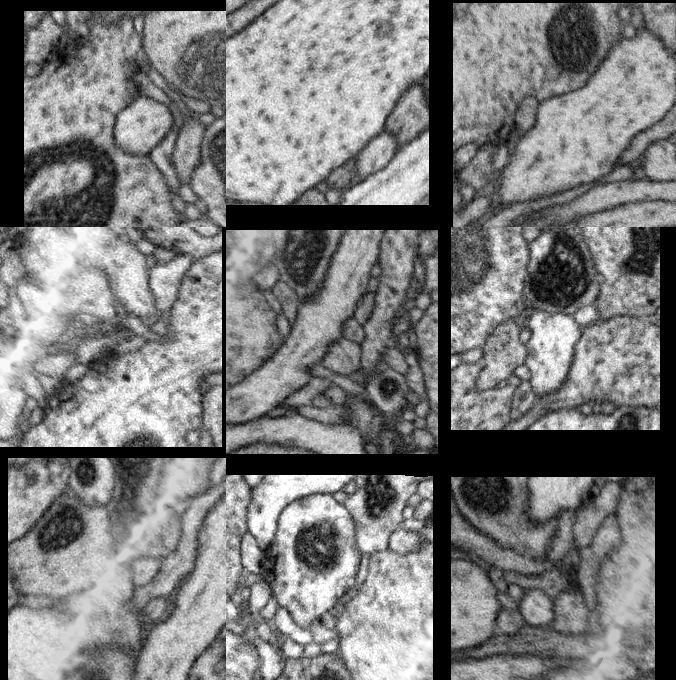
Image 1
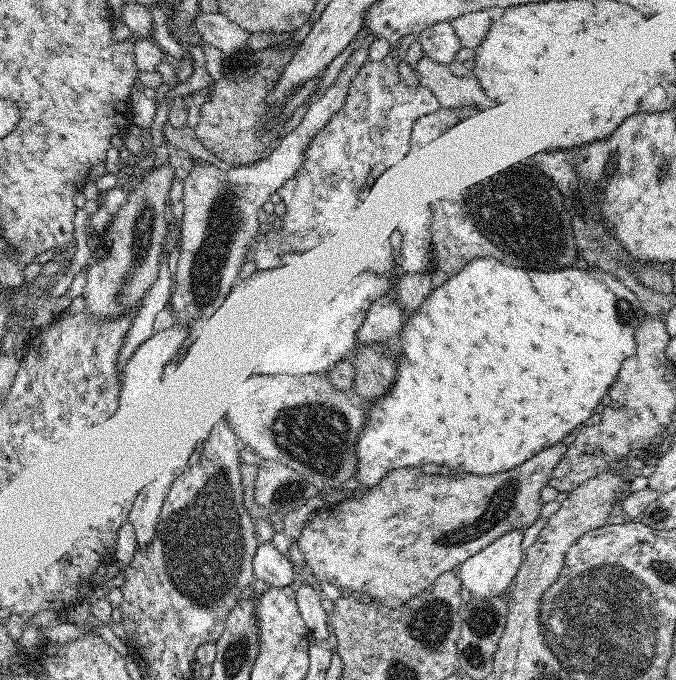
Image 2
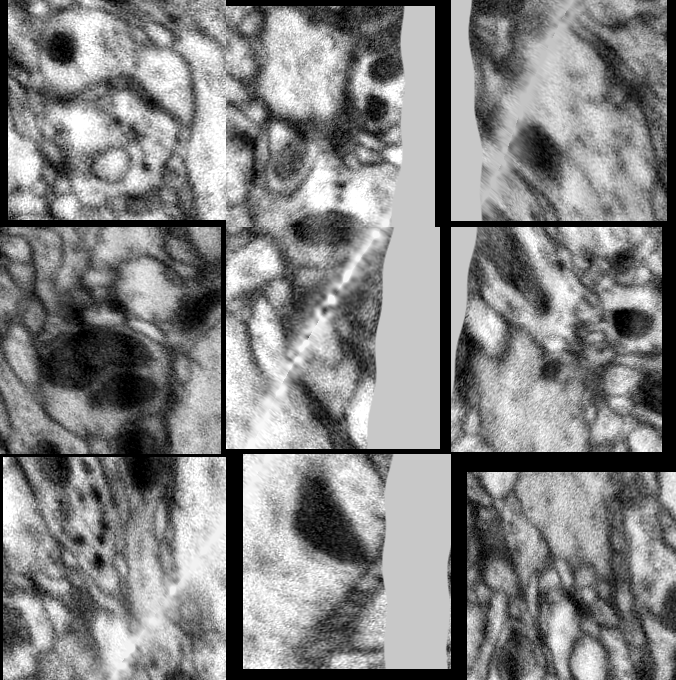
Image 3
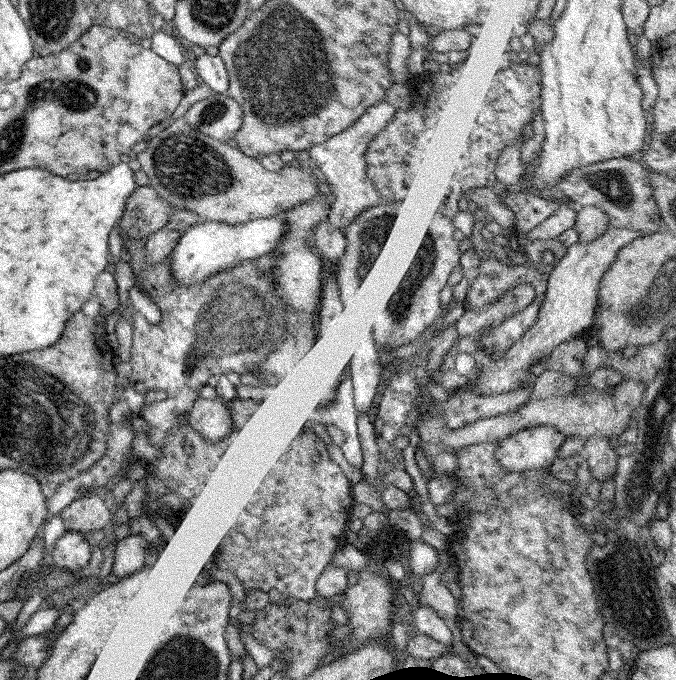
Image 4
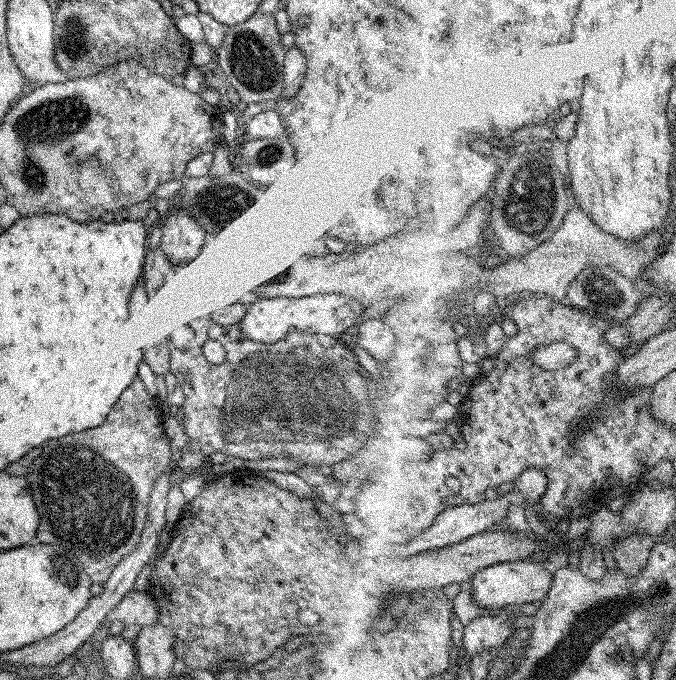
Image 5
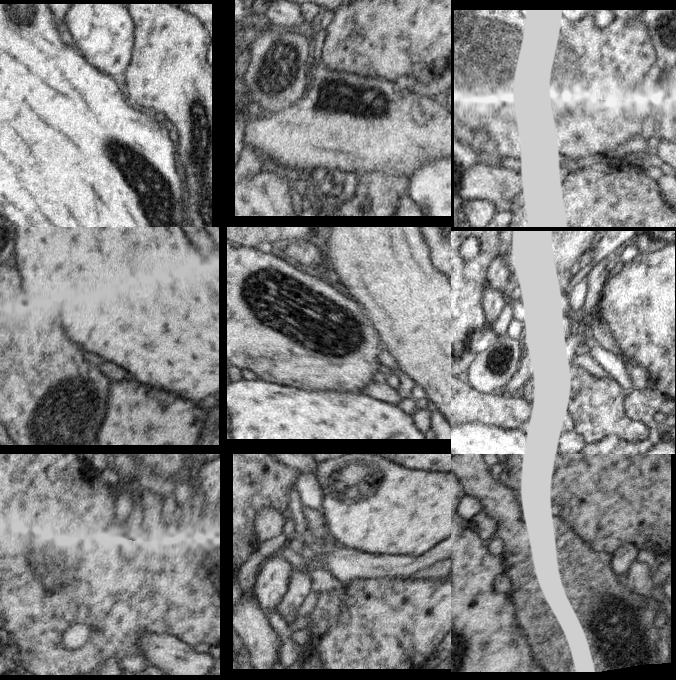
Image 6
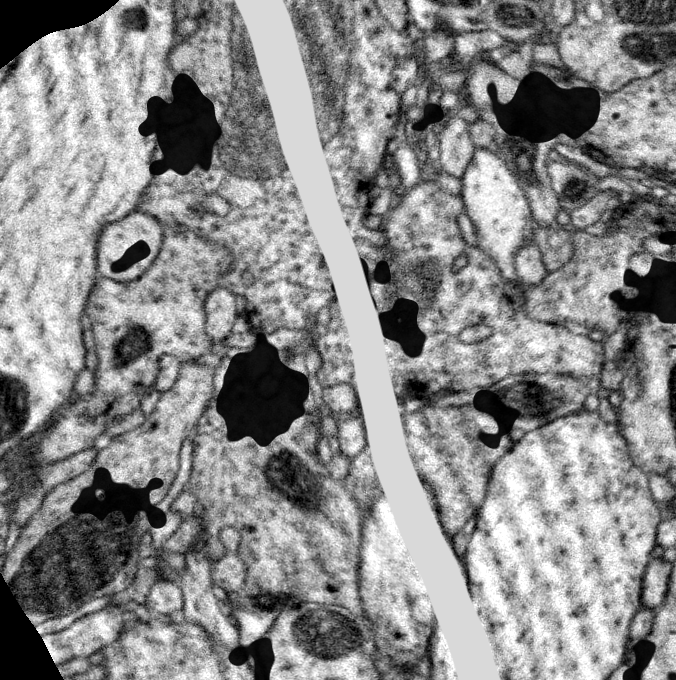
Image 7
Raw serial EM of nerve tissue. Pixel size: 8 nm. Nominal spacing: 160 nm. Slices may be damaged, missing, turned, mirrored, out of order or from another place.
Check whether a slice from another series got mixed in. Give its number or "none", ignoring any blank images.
3

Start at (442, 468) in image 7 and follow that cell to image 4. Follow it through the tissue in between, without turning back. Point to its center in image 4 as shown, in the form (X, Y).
(51, 415)

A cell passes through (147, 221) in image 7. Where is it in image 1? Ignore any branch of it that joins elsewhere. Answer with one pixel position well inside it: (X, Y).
(136, 129)

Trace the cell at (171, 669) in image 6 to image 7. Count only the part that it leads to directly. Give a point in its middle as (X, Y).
(221, 311)

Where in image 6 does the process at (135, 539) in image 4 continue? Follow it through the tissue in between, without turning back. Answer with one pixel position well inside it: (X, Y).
(247, 619)

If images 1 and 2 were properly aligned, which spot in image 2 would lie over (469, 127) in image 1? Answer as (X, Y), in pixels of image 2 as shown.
(76, 327)

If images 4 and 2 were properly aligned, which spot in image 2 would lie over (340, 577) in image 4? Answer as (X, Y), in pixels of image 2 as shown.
(223, 24)

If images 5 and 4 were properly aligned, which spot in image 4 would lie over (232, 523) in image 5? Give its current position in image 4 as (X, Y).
(194, 444)

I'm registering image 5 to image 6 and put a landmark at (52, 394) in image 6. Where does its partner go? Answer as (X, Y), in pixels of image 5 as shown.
(107, 469)

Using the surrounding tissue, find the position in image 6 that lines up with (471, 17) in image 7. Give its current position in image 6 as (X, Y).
(275, 99)

